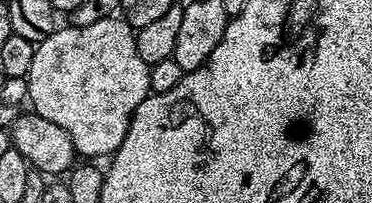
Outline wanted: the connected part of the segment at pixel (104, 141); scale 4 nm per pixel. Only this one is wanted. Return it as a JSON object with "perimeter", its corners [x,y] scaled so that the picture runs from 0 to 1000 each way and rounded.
{"perimeter":[[[306,79],[301,89],[280,89],[255,118],[234,118],[231,128],[199,128],[175,118],[145,148],[142,167],[126,177],[113,207],[97,212],[99,251],[94,256],[94,296],[83,296],[83,355],[78,360],[78,473],[73,488],[86,557],[116,571],[116,591],[137,591],[137,611],[159,611],[159,631],[169,631],[180,650],[180,670],[191,670],[191,709],[202,709],[210,764],[228,788],[272,788],[261,778],[290,783],[331,709],[331,670],[341,670],[341,631],[358,586],[363,532],[374,532],[374,512],[384,512],[384,493],[401,478],[406,448],[401,438],[401,335],[398,315],[384,296],[374,296],[374,256],[368,251],[368,177],[360,133],[336,103],[333,84]]]}

